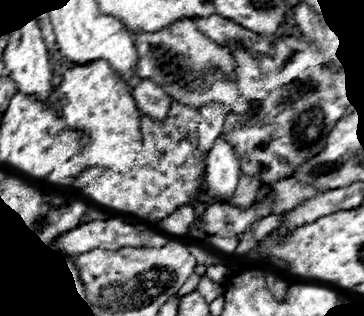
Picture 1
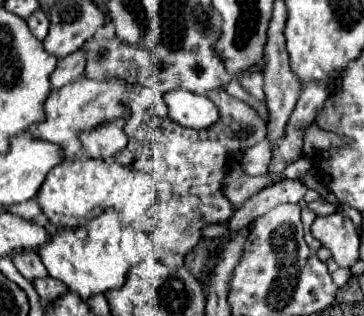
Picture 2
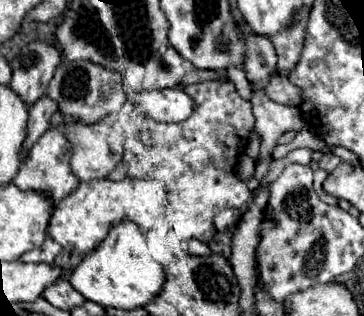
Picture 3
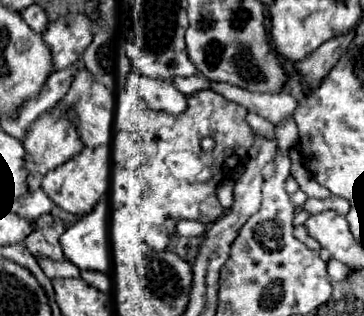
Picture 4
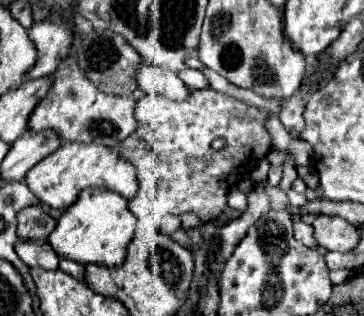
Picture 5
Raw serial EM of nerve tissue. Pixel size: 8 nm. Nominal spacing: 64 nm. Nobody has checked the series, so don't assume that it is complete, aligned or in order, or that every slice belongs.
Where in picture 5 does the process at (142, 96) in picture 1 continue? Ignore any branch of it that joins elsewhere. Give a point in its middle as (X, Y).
(76, 109)

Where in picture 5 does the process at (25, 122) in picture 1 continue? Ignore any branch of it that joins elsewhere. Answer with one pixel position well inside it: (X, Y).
(95, 232)

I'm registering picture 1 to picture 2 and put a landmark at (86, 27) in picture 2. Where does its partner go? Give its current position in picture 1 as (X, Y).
(252, 20)

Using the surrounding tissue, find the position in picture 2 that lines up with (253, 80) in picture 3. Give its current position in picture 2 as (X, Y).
(273, 105)

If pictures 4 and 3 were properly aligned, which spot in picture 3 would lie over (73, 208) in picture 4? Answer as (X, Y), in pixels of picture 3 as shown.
(77, 243)

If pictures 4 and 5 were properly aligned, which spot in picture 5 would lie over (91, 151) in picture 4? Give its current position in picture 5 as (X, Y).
(77, 150)

